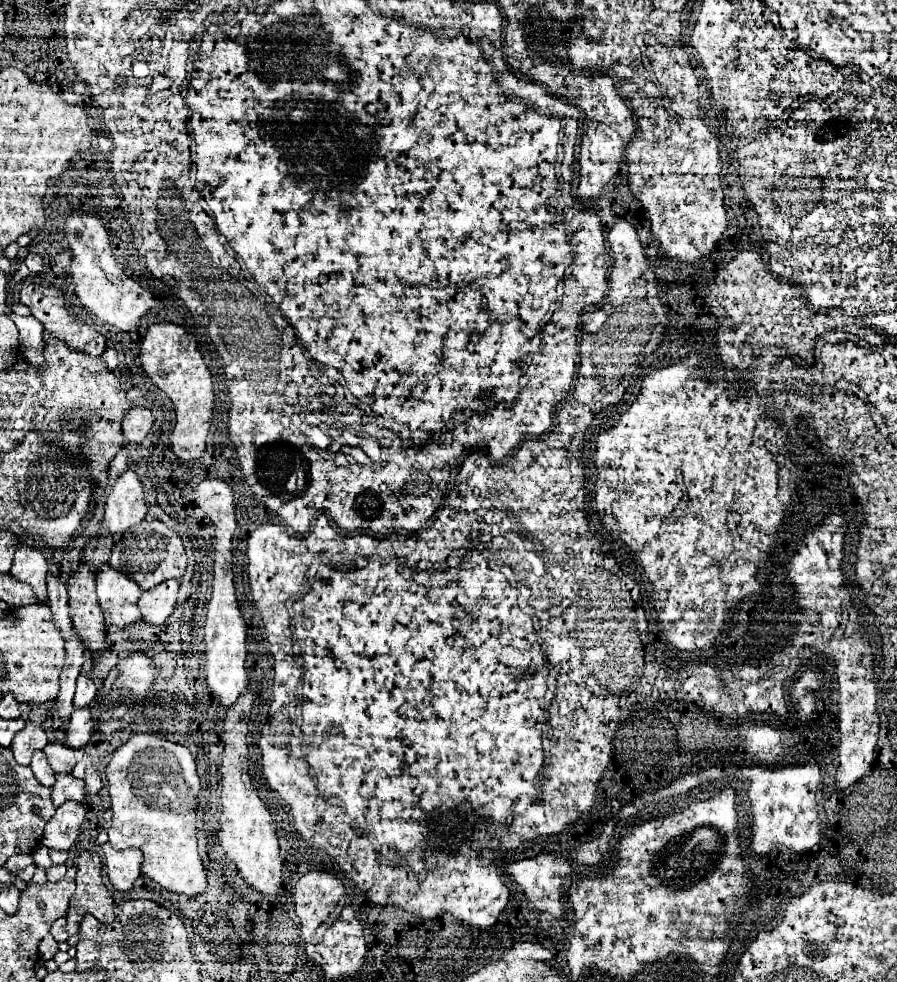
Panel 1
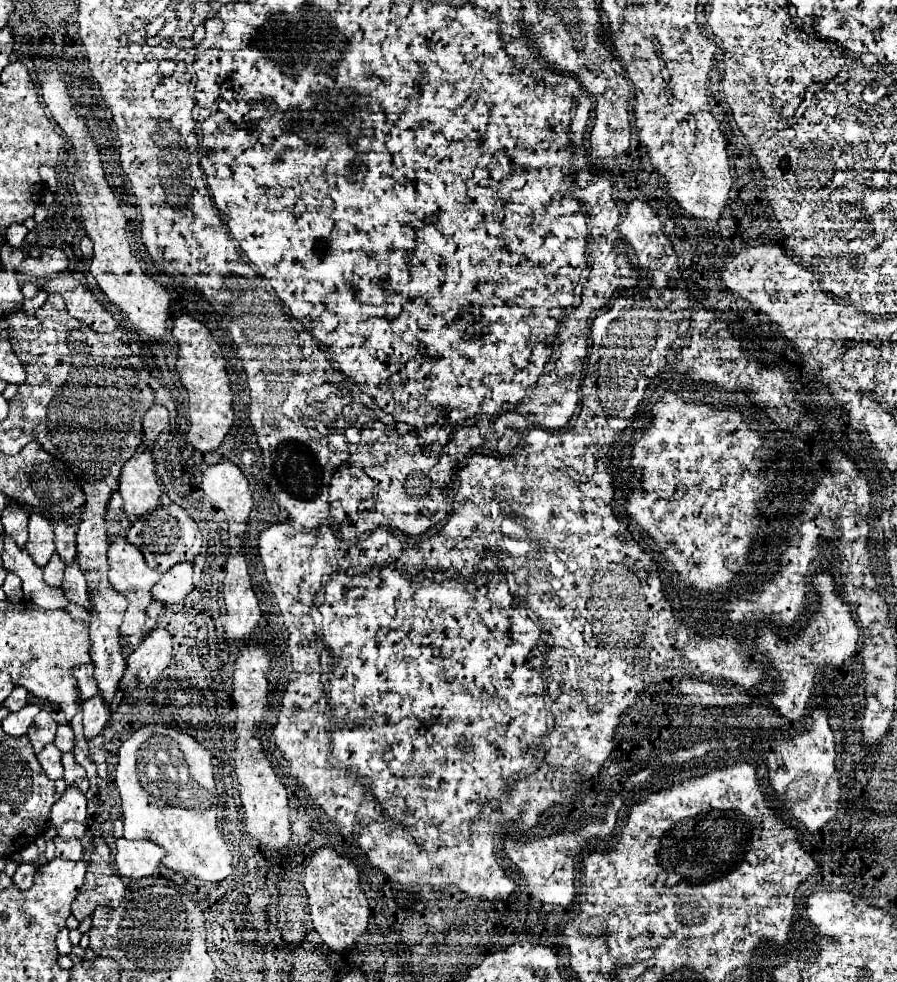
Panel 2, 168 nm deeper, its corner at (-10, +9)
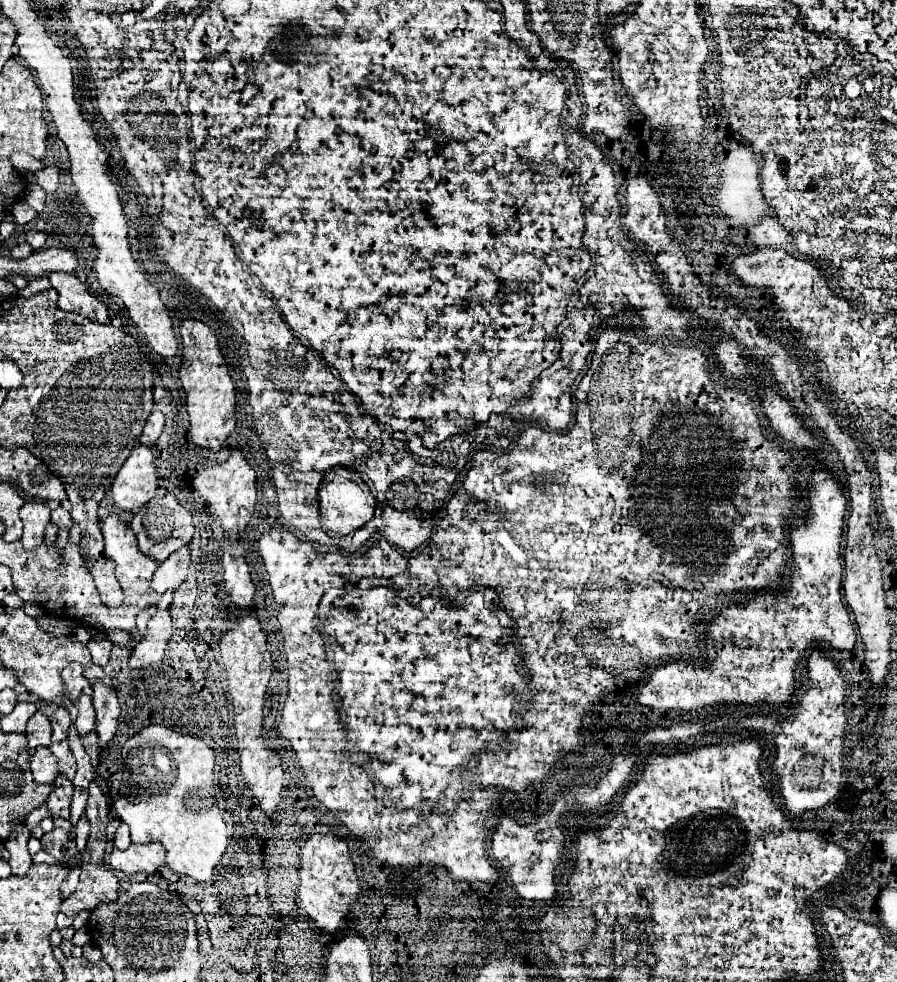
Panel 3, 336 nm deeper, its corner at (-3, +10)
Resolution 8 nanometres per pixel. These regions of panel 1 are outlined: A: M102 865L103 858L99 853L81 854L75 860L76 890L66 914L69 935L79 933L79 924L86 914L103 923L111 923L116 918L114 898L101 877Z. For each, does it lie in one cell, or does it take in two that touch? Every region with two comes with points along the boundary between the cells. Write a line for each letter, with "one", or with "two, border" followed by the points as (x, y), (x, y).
A: one

